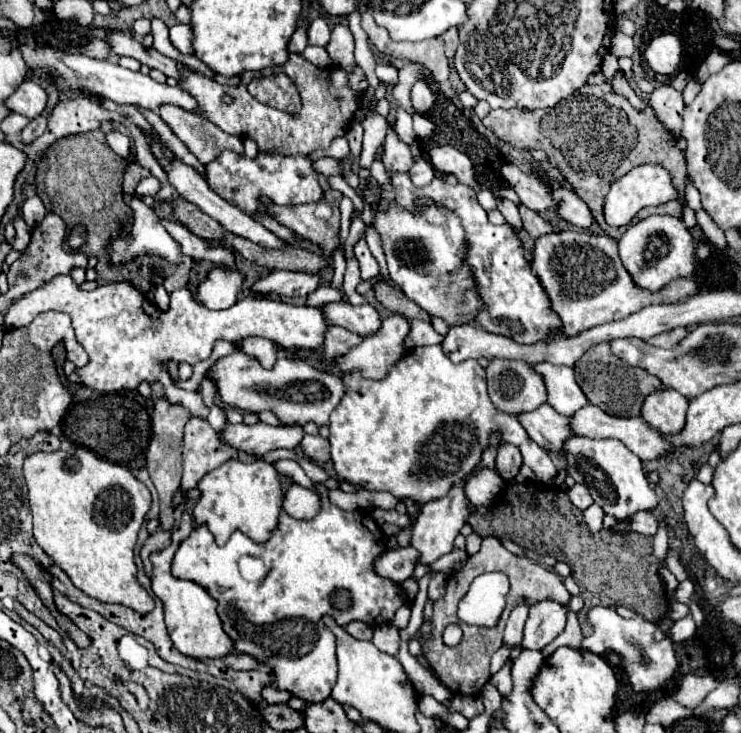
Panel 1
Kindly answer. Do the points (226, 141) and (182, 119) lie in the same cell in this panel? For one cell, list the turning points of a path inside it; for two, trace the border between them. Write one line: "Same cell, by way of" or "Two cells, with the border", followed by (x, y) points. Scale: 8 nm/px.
Same cell, by way of (203, 130)

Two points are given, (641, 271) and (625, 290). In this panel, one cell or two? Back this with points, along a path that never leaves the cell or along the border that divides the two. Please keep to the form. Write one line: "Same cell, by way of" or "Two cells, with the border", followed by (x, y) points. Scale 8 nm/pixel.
Two cells, with the border (617, 241), (619, 257), (624, 268), (628, 271), (628, 274), (631, 274), (633, 283), (642, 290), (656, 293), (677, 279), (689, 278), (693, 275)

